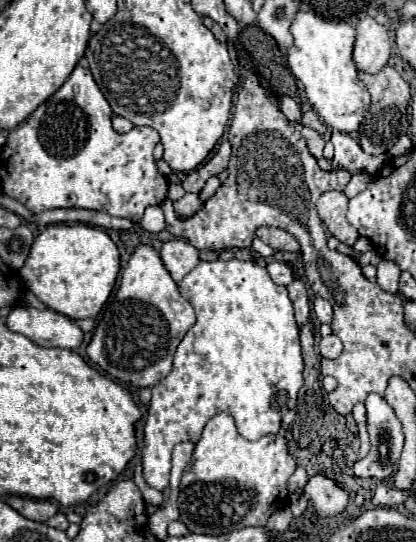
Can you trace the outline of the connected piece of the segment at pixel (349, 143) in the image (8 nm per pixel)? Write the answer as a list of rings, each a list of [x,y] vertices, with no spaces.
[[[338,130],[332,132],[332,144],[334,144],[334,166],[348,170],[350,174],[354,172],[370,172],[370,174],[378,174],[384,164],[386,164],[386,156],[370,156],[364,154],[364,150],[360,148],[360,144],[350,136],[350,134],[342,134]]]

